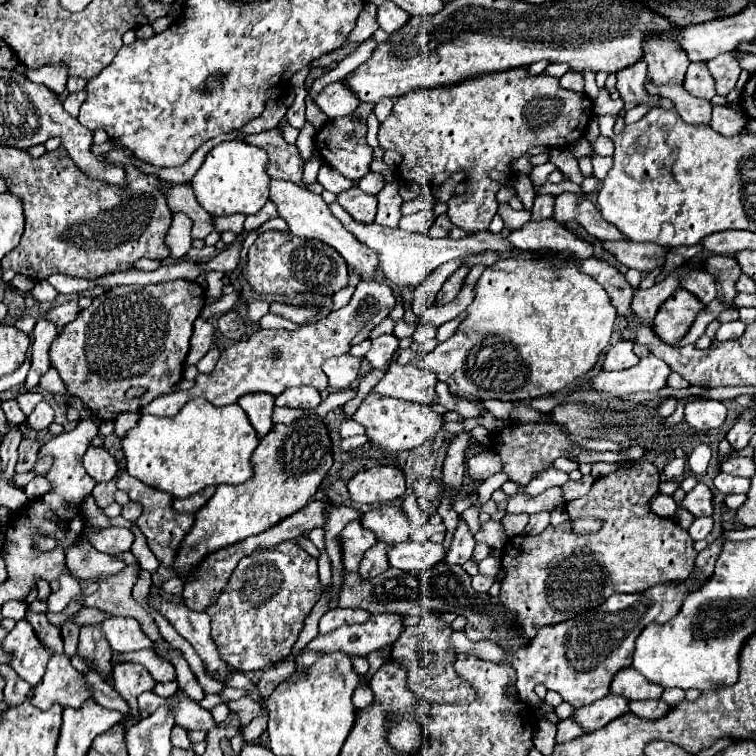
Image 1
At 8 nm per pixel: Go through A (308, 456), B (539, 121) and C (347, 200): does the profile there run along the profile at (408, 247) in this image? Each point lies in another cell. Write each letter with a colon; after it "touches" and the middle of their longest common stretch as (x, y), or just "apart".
A: apart
B: touches (477, 231)
C: touches (350, 216)

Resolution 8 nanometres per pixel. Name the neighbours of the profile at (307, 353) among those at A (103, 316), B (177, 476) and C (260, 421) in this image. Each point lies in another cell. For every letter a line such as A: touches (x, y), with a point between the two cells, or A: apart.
A: touches (157, 397)
B: touches (185, 403)
C: touches (255, 391)

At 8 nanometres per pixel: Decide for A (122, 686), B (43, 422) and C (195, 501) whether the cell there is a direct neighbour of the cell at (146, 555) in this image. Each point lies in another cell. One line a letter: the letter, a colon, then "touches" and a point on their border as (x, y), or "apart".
A: apart
B: apart
C: apart

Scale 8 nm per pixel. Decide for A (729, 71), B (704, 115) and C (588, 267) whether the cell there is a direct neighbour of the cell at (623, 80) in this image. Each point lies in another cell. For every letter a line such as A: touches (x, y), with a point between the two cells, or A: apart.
A: apart
B: touches (646, 91)
C: apart

